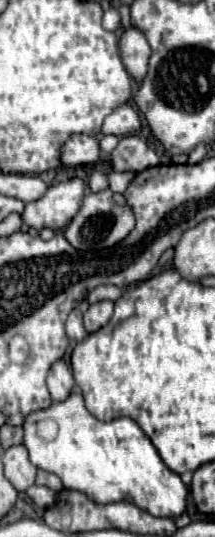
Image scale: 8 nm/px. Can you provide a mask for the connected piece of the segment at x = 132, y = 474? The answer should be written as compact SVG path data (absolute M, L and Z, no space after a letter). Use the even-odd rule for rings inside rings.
M73 392L65 402L53 402L47 410L29 414L25 418L23 428L25 428L23 444L29 450L31 462L41 470L53 472L55 476L59 476L63 482L63 488L79 490L79 492L87 494L87 496L91 496L91 500L95 500L95 504L111 504L115 500L127 500L147 512L151 512L153 516L177 518L187 510L187 496L189 496L187 486L183 484L179 474L175 474L173 470L169 470L163 464L157 448L147 438L147 434L139 428L139 424L135 424L135 420L131 420L131 418L117 418L111 422L97 420L85 408L81 392ZM45 420L53 420L57 424L57 434L51 440L41 438L39 428L37 428L39 422L45 422Z

